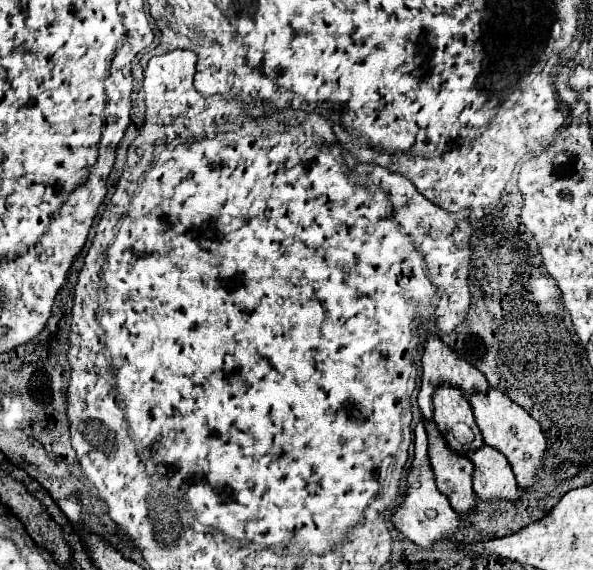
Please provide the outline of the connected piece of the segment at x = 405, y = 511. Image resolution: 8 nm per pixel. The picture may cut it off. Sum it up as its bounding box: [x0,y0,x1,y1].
[393,423,461,549]

